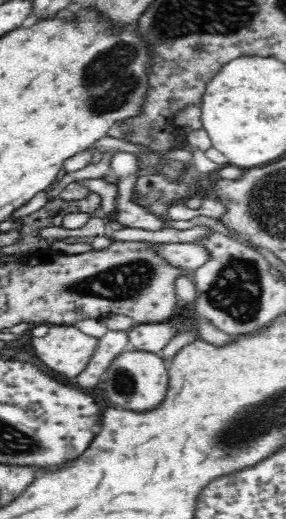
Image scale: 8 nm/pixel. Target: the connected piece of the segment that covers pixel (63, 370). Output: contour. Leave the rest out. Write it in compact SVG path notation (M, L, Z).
M50 325L46 336L30 340L31 354L48 370L72 379L88 366L98 341L74 325Z

